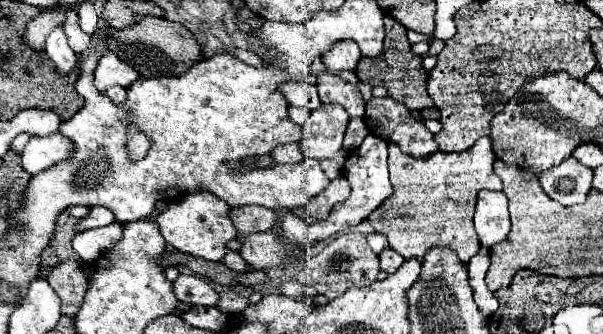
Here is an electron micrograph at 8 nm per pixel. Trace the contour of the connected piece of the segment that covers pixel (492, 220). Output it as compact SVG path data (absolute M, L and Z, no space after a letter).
M480 192L476 214L474 214L476 232L480 236L482 246L492 248L502 242L510 232L510 216L508 216L508 198L504 192Z

